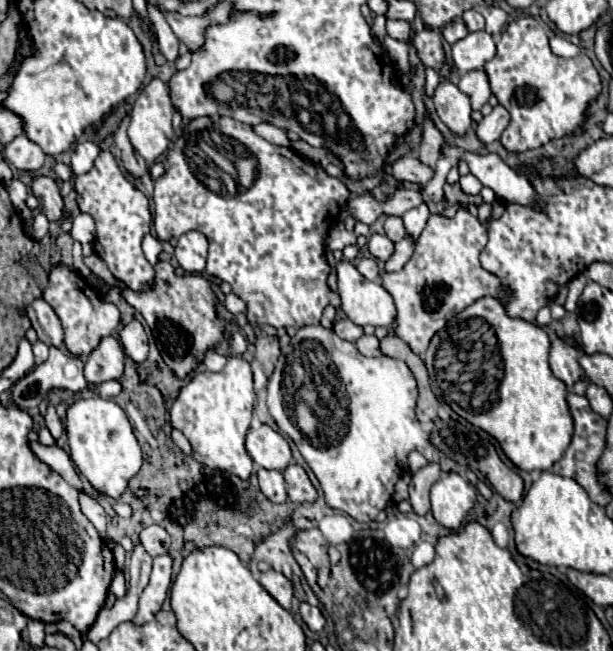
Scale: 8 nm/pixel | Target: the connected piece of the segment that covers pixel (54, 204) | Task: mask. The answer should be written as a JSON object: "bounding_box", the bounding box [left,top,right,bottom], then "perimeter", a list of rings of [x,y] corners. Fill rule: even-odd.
{"bounding_box":[32,174,64,220],"perimeter":[[[36,174],[32,178],[32,192],[38,198],[40,208],[46,214],[48,220],[60,220],[62,218],[64,204],[62,204],[62,196],[60,196],[60,190],[58,190],[58,184],[52,178]]]}

